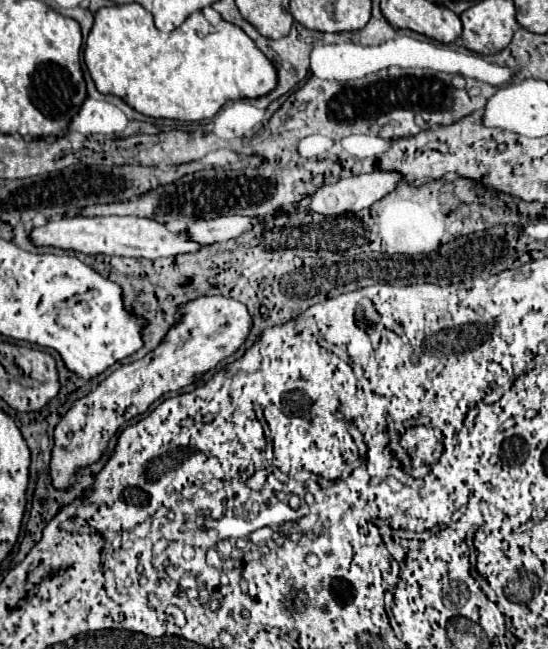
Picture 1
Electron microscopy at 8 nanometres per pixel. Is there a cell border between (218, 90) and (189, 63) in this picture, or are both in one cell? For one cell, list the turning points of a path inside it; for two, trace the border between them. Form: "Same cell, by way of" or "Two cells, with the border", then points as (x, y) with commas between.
Same cell, by way of (205, 78)

